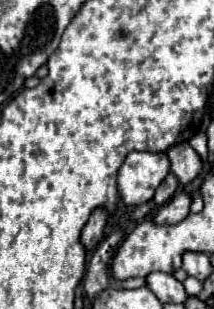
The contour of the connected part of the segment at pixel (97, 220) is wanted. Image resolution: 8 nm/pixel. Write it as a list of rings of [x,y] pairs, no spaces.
[[[97,208],[89,222],[85,224],[85,228],[81,230],[81,244],[85,246],[87,252],[95,250],[95,246],[99,244],[99,240],[103,238],[103,228],[105,228],[105,222],[107,222],[107,212],[103,212],[101,208]]]

